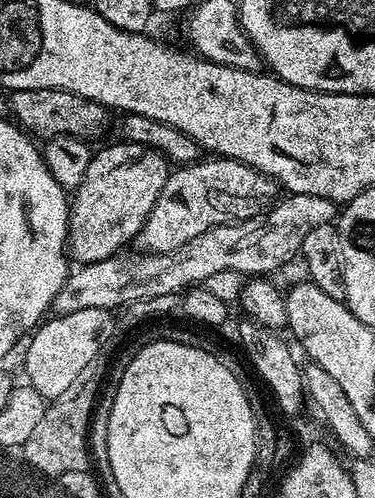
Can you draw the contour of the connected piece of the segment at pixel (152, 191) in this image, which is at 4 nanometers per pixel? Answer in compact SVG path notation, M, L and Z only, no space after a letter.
M116 140L113 146L97 149L90 160L90 168L86 168L86 176L82 176L82 184L78 184L78 188L70 198L68 250L71 257L77 263L83 264L119 255L125 249L124 242L130 241L131 238L133 241L139 235L168 180L169 173L168 159L149 146Z

